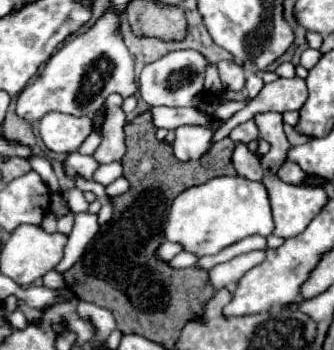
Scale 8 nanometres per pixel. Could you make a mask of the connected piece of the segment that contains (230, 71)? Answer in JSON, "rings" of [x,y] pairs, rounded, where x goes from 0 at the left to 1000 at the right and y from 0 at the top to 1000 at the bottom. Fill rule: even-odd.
{"rings":[[[659,174],[647,191],[653,191],[659,231],[677,260],[719,260],[731,249],[737,220],[719,186],[707,186],[701,174]]]}

